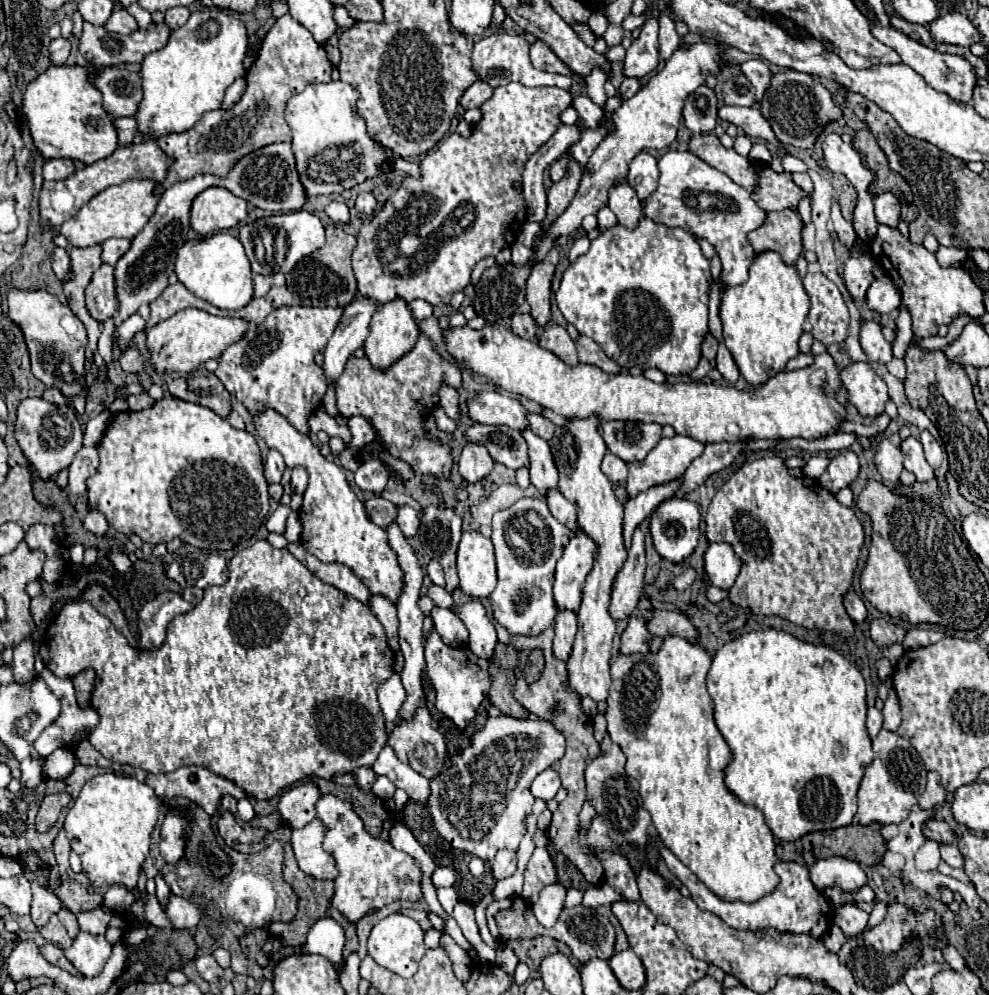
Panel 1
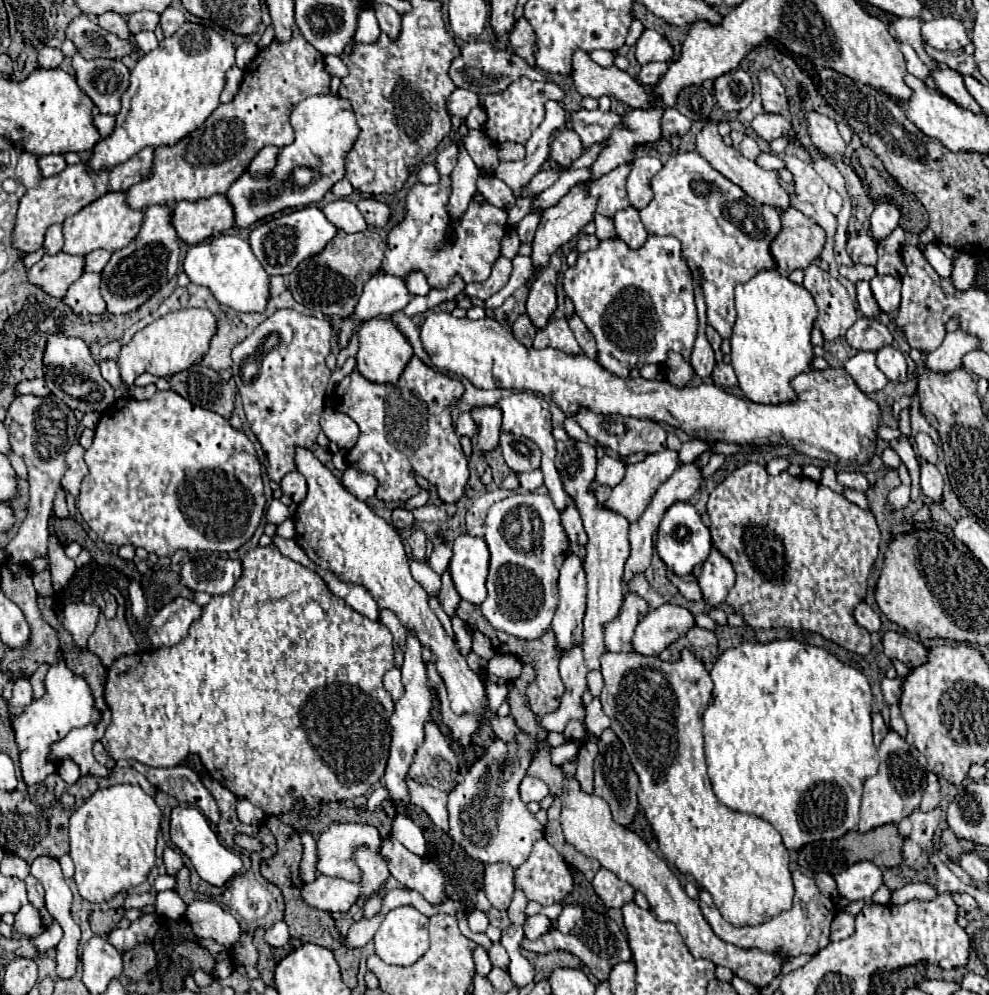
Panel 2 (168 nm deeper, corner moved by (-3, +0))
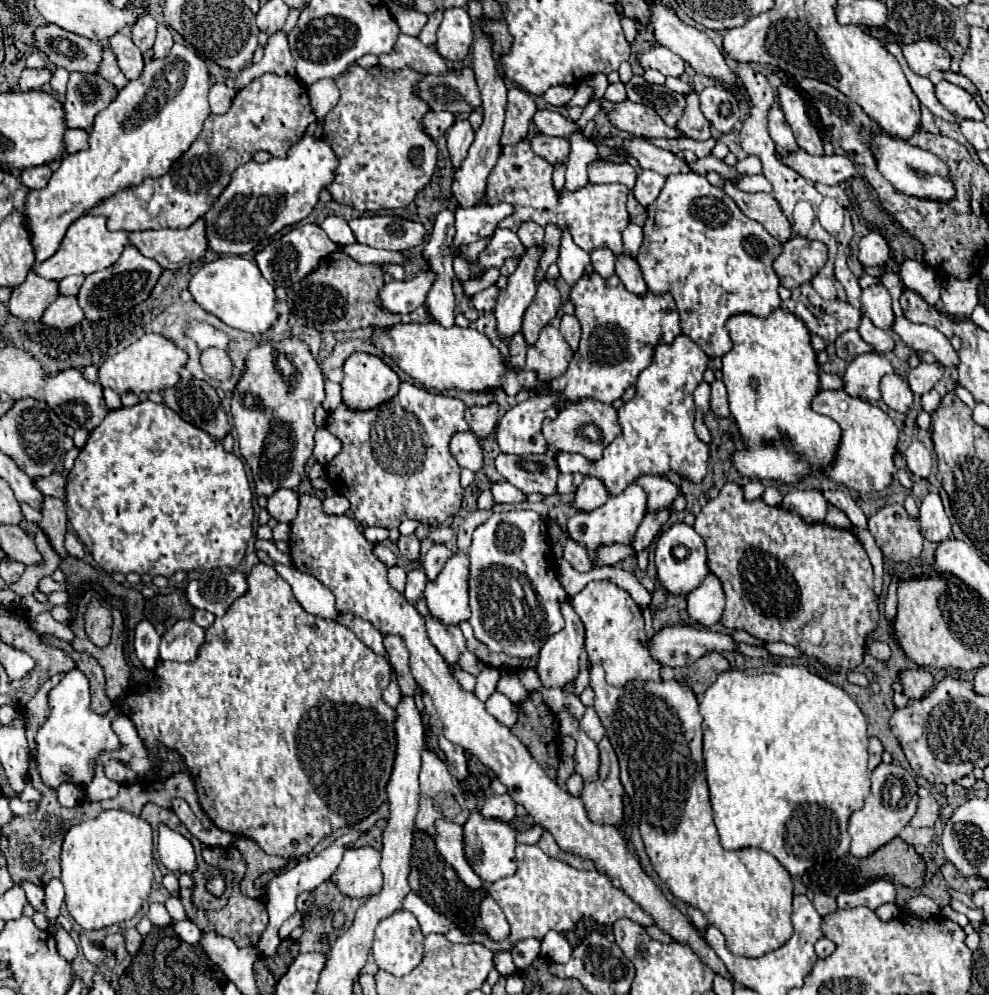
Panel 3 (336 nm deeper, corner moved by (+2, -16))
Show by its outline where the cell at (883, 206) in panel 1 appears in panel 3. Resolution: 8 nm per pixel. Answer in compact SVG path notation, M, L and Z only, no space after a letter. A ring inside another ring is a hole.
M872 230L868 236L864 236L858 244L858 260L866 266L882 266L890 260L890 248L880 232Z

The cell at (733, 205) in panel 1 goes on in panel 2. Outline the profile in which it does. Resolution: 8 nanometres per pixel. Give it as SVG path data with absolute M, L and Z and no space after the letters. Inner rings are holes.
M697 152L669 156L663 168L653 176L651 186L655 196L639 210L643 226L649 234L675 236L681 240L683 254L691 260L691 268L701 268L703 272L707 322L723 338L729 338L735 322L733 288L749 282L759 270L775 268L769 244L781 228L779 212L755 202L737 184L715 172Z

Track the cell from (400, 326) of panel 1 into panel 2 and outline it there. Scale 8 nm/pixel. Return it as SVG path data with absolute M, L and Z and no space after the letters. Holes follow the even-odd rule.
M373 318L359 328L359 352L357 352L357 370L371 382L389 382L395 384L399 380L403 368L413 356L413 346L401 334L401 330L393 324L391 318Z

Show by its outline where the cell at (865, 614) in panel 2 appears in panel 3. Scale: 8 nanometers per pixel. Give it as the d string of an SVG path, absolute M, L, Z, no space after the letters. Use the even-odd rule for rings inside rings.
M872 642L870 648L868 648L868 652L870 652L874 658L882 660L882 662L886 662L886 660L890 658L890 646L884 644L884 642Z

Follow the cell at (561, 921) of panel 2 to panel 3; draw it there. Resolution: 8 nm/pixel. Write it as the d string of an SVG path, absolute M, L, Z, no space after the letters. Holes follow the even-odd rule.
M548 932L542 938L540 956L548 962L565 964L570 960L572 951L572 946L566 942L564 934L560 934L560 932Z

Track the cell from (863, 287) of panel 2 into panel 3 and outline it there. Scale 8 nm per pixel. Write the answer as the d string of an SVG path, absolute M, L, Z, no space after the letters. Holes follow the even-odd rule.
M862 316L862 322L860 322L858 332L860 332L862 340L868 342L868 344L872 344L874 346L874 352L878 352L878 354L886 354L886 352L892 352L894 350L892 336L886 330L876 328L870 320L866 320L866 316Z

